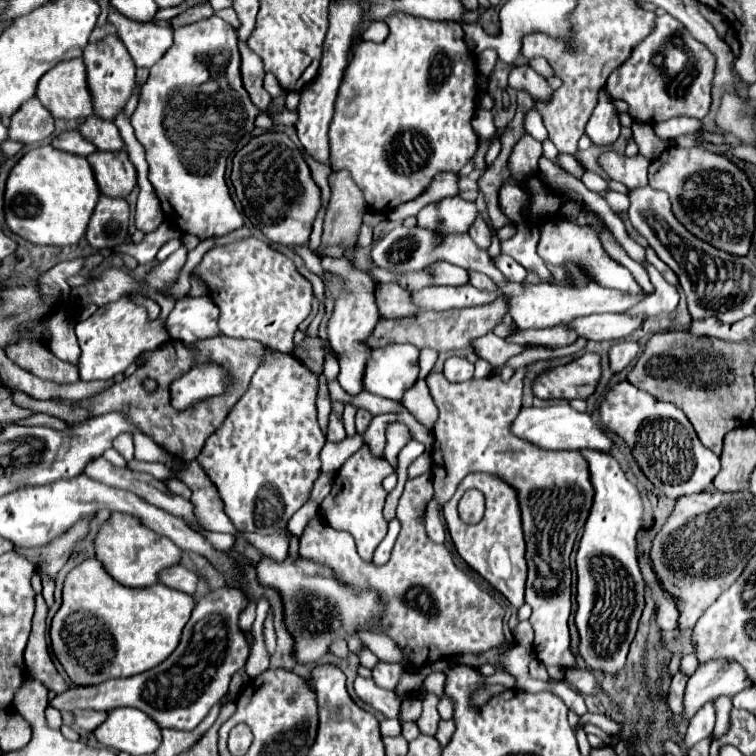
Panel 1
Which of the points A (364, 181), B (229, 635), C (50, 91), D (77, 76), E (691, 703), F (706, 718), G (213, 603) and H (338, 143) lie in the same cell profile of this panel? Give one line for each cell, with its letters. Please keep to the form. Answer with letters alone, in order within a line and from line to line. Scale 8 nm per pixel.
A H
B G
C D
E
F

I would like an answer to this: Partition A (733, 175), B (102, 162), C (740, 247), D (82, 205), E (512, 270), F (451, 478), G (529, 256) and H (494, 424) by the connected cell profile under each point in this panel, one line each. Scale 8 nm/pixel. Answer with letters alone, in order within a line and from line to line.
A C
B
D
E
F H
G

